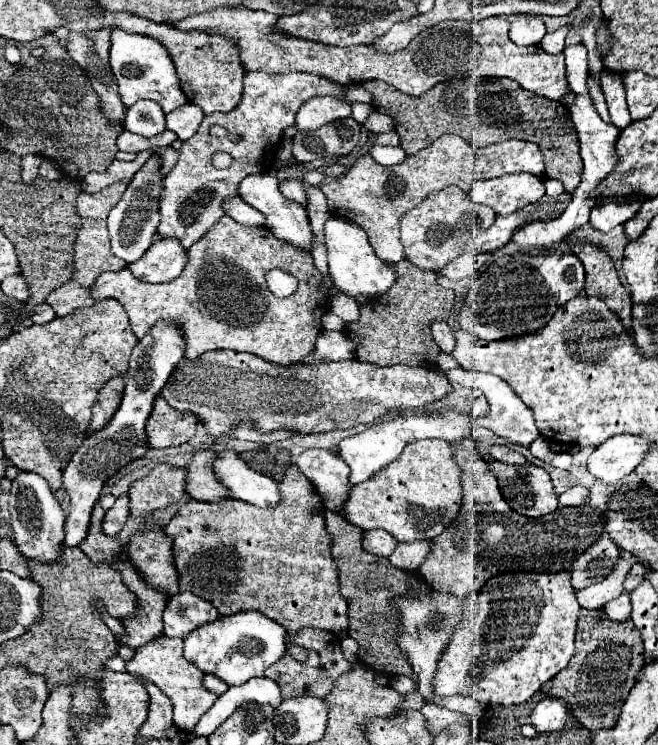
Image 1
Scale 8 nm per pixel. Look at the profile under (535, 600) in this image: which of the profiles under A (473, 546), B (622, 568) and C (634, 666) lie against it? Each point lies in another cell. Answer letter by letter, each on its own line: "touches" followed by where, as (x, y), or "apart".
A: touches (517, 572)
B: touches (578, 600)
C: touches (571, 655)

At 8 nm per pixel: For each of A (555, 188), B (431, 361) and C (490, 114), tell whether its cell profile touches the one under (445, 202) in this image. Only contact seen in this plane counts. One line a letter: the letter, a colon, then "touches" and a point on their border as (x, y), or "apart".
A: touches (482, 203)
B: touches (416, 266)
C: apart

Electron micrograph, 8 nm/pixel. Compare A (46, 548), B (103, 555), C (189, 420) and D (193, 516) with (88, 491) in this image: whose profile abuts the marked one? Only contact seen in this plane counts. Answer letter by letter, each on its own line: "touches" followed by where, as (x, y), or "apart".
A: touches (63, 527)
B: touches (90, 519)
C: touches (147, 419)
D: apart

